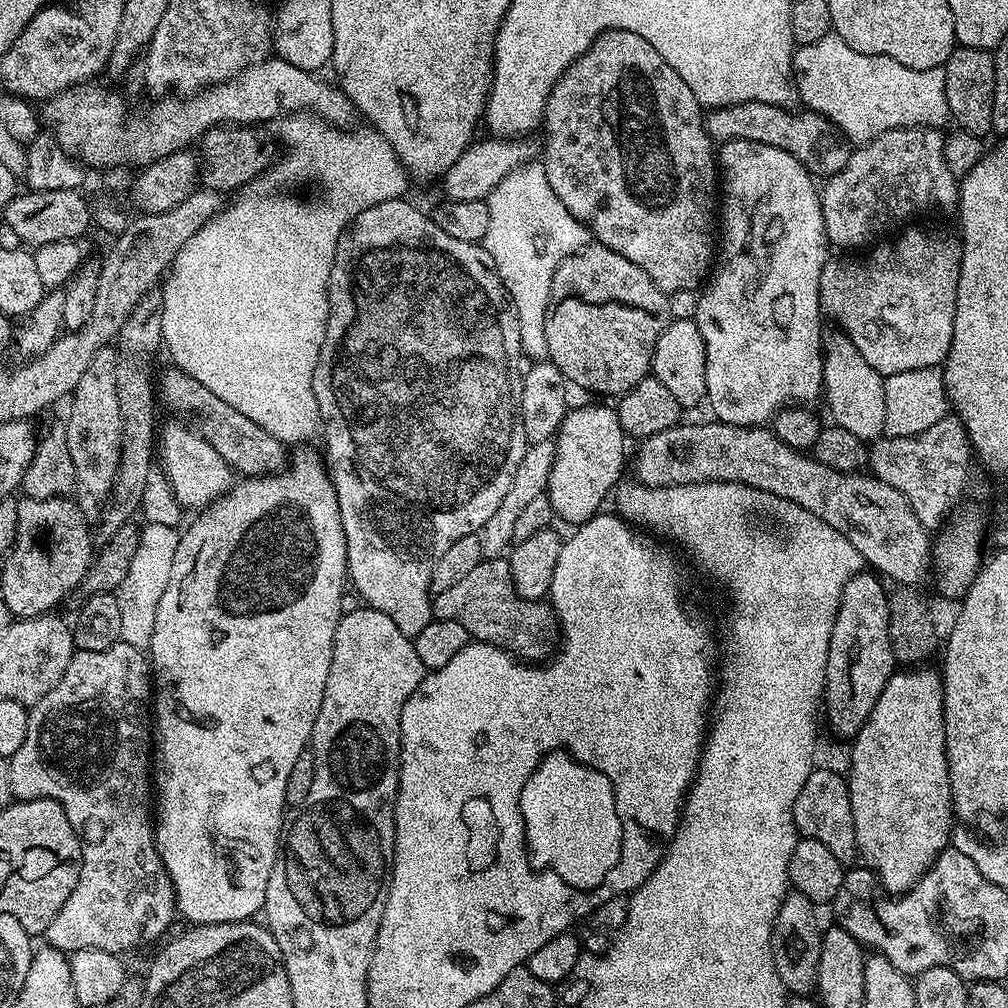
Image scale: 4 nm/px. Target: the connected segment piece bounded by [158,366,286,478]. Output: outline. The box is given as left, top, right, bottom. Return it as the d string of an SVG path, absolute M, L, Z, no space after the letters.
M168 366L164 373L158 376L158 400L173 412L179 423L197 432L231 467L233 473L241 477L271 476L283 469L286 464L286 445L274 434L266 434L258 422L250 422L246 414L234 410L230 402L222 402L218 394L210 394L202 382L198 382L190 374L186 374L175 366Z

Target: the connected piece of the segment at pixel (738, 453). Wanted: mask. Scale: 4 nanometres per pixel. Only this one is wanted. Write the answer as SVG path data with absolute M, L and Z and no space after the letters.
M681 422L675 424L670 430L662 430L653 436L645 436L639 441L640 449L636 452L636 476L635 479L642 484L651 484L658 488L667 488L670 484L705 484L711 480L729 480L735 484L746 484L751 488L760 488L764 492L771 493L772 496L779 496L782 500L791 500L800 508L820 516L830 526L834 526L836 530L841 532L850 543L854 546L854 550L858 550L858 554L862 554L865 565L869 569L875 570L877 573L889 576L890 579L896 580L900 586L916 586L921 582L920 579L924 575L929 575L930 561L932 559L933 537L930 535L929 529L925 528L924 523L918 518L918 514L914 514L914 510L910 506L910 502L906 502L906 498L898 490L894 490L894 486L886 486L886 482L882 482L878 477L871 474L859 472L839 472L830 466L826 466L822 462L818 462L815 456L805 454L803 451L791 448L786 442L782 442L782 438L776 436L775 431L768 426L757 426L755 428L747 428L746 426L734 426L733 424L722 424L719 422L711 422L712 424L687 424Z

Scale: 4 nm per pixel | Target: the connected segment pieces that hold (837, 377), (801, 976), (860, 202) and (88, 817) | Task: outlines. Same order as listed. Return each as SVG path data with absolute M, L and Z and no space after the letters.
M828 326L823 329L820 337L820 346L824 350L824 390L823 399L828 399L828 408L832 411L835 427L842 430L850 430L854 438L865 442L879 440L884 436L884 427L886 426L886 398L884 397L885 377L881 376L862 354L858 354L858 346L850 342L850 338L844 331L835 327Z
M792 890L784 897L772 931L772 953L778 978L792 996L815 993L818 982L818 958L822 958L822 923L816 917L817 905L806 894Z
M936 126L891 128L881 136L875 136L867 144L859 145L851 153L846 166L833 176L827 177L819 189L822 218L829 245L836 247L837 244L840 248L864 250L887 237L884 236L887 232L895 233L901 226L912 222L907 220L914 219L919 212L932 212L935 208L940 212L947 208L955 209L960 199L960 185L958 177L950 174L950 166L946 166L944 138L945 133Z
M118 643L110 646L110 650L101 652L77 651L73 655L70 666L66 666L66 674L46 694L46 698L39 700L37 704L31 705L28 713L28 725L26 726L26 739L22 741L22 746L8 760L8 777L10 778L10 790L16 800L37 800L38 798L50 798L58 802L66 810L66 818L70 818L70 826L80 836L82 846L82 870L78 878L78 886L62 902L62 910L54 914L54 922L42 933L47 947L57 948L59 952L71 954L78 950L106 950L117 954L125 954L131 948L136 948L139 944L148 944L151 940L156 940L165 935L168 927L177 919L176 895L174 886L170 882L170 874L166 866L162 866L162 858L156 849L156 838L154 835L154 784L150 779L150 745L154 740L154 712L150 707L150 701L154 696L154 685L150 675L150 664L145 653L139 648L126 643Z

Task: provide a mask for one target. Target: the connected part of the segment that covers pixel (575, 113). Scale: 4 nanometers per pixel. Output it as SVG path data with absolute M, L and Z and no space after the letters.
M610 28L608 31L603 32L603 34L601 34L601 36L599 36L593 44L556 79L556 85L552 87L550 94L548 95L548 100L544 103L542 129L543 128L544 144L542 140L542 163L546 170L546 182L550 182L550 190L554 190L554 194L558 194L558 202L562 202L562 206L566 206L566 210L570 214L574 214L574 218L578 218L581 222L587 224L588 230L592 233L595 243L606 246L618 254L622 254L622 258L630 258L630 262L634 262L634 266L638 266L638 270L645 272L650 278L650 282L654 282L654 286L658 286L658 290L662 290L665 294L680 290L690 291L699 289L702 281L709 275L710 265L714 260L714 225L718 220L718 156L714 151L714 141L712 137L709 136L706 127L705 109L698 102L698 98L694 98L694 90L690 90L690 86L686 86L686 82L682 82L682 78L678 78L678 70L674 70L674 66L670 66L666 62L666 58L662 58L662 54L658 54L658 50L654 50L654 46L650 46L650 42L646 42L646 38L642 38L638 34L630 34L630 30Z

